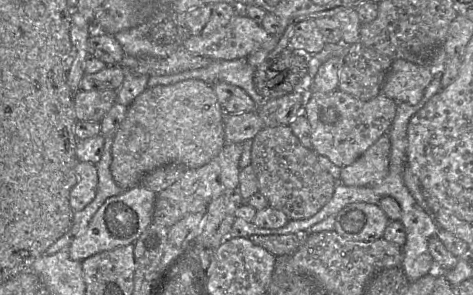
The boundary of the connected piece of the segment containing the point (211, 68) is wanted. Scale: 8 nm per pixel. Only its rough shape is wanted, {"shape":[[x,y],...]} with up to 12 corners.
{"shape":[[246,58],[213,60],[178,74],[152,76],[148,88],[197,79],[242,88],[257,104],[256,67]]}

